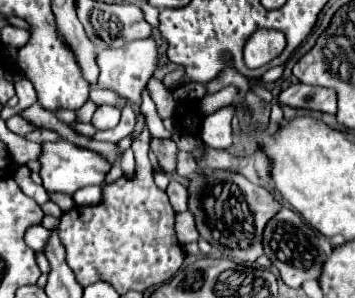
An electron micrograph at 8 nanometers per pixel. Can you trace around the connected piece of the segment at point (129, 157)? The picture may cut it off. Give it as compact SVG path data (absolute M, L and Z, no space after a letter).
M125 150L123 156L121 156L121 170L123 170L123 176L129 178L133 176L135 172L135 158L133 158L133 150Z

